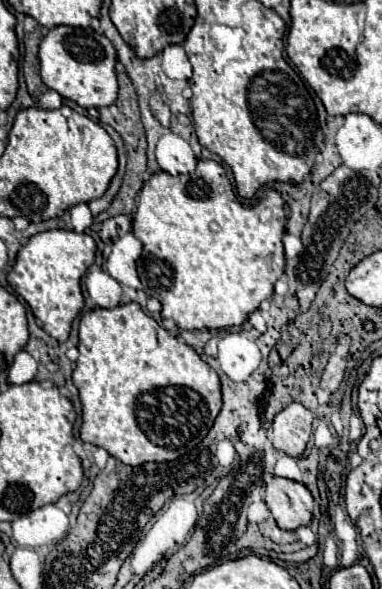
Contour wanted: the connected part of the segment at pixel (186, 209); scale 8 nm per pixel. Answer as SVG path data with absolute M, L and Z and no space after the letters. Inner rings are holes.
M198 160L196 164L196 174L192 174L192 178L188 176L186 180L178 178L178 176L170 176L166 172L160 172L160 174L152 174L152 178L148 182L144 182L140 194L138 194L138 208L136 208L136 214L134 214L134 220L132 220L132 232L134 236L144 244L144 252L138 260L138 272L140 272L140 282L142 282L142 288L148 296L160 300L162 304L162 318L172 318L178 328L184 328L184 330L202 330L202 328L208 328L208 330L220 330L220 328L230 328L230 326L242 326L246 320L248 320L248 314L254 312L262 300L268 300L274 292L274 282L284 274L284 246L282 246L282 236L286 232L286 221L288 218L289 208L282 200L280 192L269 189L265 192L262 198L260 198L253 206L244 206L232 186L230 186L230 180L226 176L226 170L222 168L222 164L214 162L214 160Z

